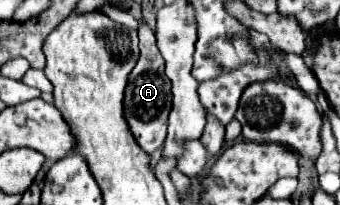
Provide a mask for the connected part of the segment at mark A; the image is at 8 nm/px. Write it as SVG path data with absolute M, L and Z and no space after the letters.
M146 21L140 23L138 35L140 35L140 59L134 71L130 73L124 107L126 107L126 121L130 123L130 131L134 131L138 145L146 153L154 153L164 145L166 139L168 113L172 109L172 93L170 93L170 79L164 73L164 59L156 47L154 31L146 25Z

